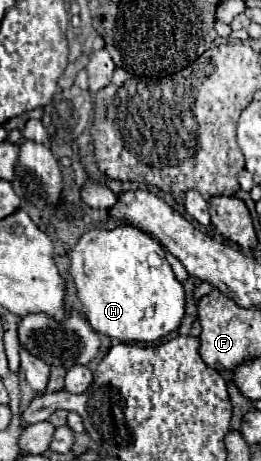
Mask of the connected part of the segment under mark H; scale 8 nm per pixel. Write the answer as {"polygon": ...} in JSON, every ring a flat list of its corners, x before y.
{"polygon":[[118,225,114,229,90,229,80,237,68,255,70,277,78,289,78,299,82,301,84,315,94,331,122,343,154,343,180,325,186,299,184,287,174,277,174,271,168,265,160,243,148,233,132,225]]}

